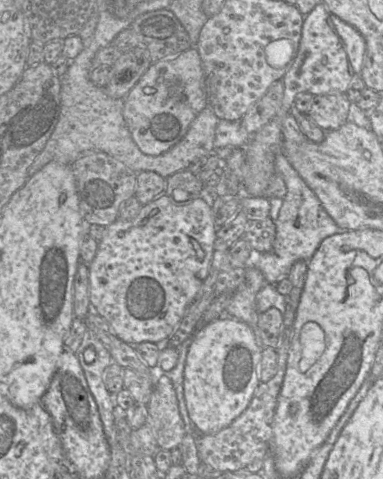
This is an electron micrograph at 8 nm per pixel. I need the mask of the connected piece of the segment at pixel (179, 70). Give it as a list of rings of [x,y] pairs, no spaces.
[[[192,46],[174,57],[150,65],[124,98],[123,117],[134,143],[149,156],[158,156],[177,144],[206,107],[205,75],[198,50]]]

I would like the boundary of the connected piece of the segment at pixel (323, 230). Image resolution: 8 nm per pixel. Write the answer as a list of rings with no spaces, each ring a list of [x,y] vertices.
[[[282,152],[275,157],[275,168],[285,181],[287,193],[275,221],[273,248],[270,252],[255,254],[250,262],[263,273],[266,281],[256,296],[256,309],[260,314],[280,303],[281,298],[275,285],[288,276],[293,264],[299,260],[309,261],[325,238],[343,231]]]

